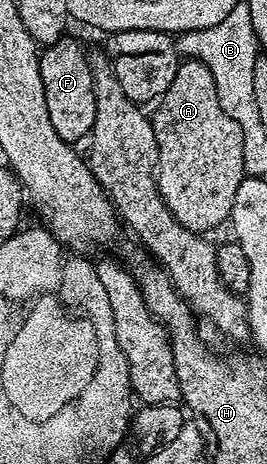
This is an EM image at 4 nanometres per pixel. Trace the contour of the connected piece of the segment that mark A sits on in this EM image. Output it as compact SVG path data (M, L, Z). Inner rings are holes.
M180 60L173 83L169 83L155 107L150 119L157 139L159 164L155 182L159 184L161 199L181 227L210 234L210 229L230 218L237 187L241 187L245 176L241 127L221 111L213 75L209 75L209 67L200 61Z

